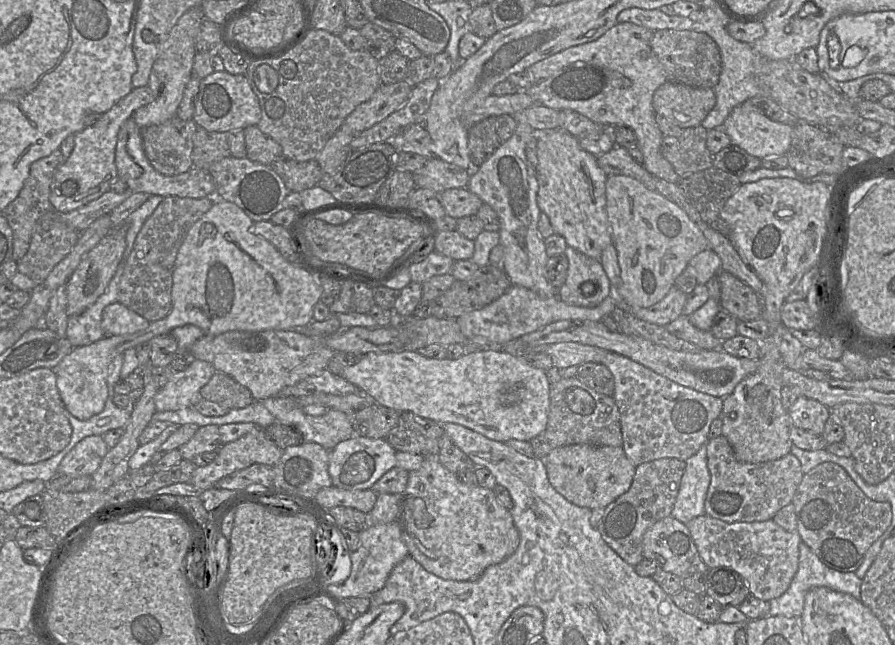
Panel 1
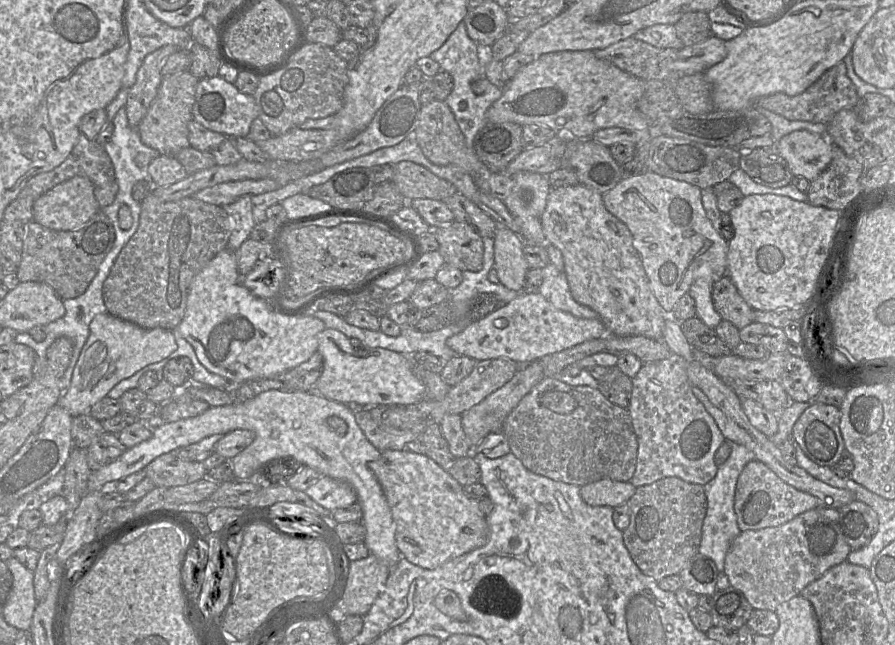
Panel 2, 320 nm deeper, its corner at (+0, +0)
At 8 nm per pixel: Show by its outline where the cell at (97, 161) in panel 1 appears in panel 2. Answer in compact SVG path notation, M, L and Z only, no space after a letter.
M75 176L42 194L33 204L33 221L56 231L75 231L100 211L94 196L92 182L83 176Z

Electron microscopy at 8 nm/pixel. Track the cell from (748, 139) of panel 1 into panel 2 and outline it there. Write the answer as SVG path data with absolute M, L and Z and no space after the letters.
M796 130L783 136L774 143L778 154L787 162L794 176L801 176L808 181L816 179L829 165L834 145L826 136L806 130Z

